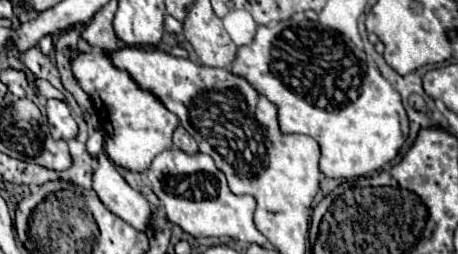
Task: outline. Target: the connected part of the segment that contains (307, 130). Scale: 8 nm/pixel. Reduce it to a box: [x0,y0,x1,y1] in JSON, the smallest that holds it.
[233,20,409,180]

